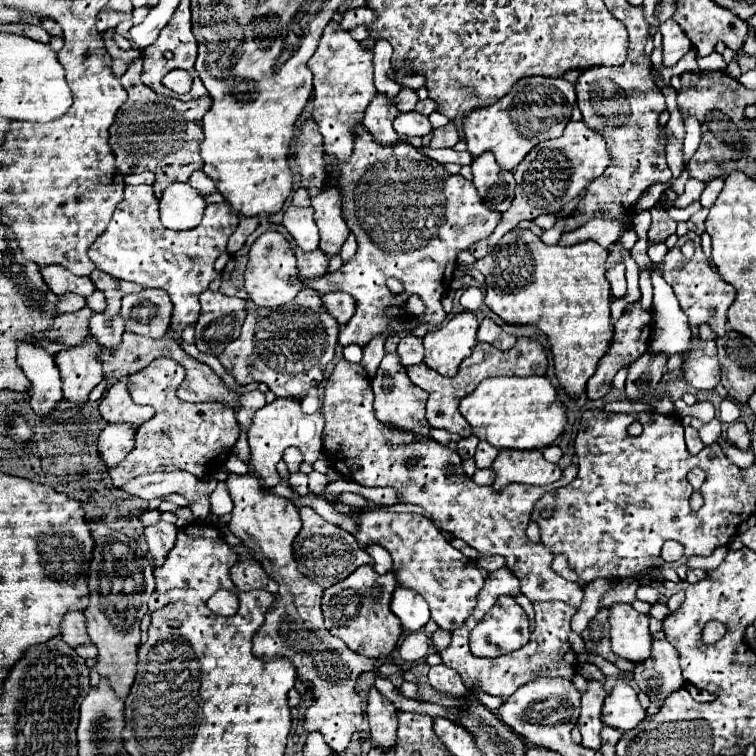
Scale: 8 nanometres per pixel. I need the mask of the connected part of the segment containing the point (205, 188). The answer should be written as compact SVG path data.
M198 170L198 172L194 172L192 176L190 176L190 180L188 180L202 196L208 196L208 194L212 194L212 192L216 192L216 184L202 172L202 170Z

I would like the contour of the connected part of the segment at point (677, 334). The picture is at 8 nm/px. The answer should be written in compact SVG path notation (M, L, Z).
M658 270L652 272L654 284L654 320L648 352L662 352L664 356L684 354L690 348L690 326L686 314L680 310L678 298L670 284L664 282Z

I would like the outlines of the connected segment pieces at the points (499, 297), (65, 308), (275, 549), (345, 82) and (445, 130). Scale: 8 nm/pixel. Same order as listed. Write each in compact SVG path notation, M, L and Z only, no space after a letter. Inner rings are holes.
M518 230L508 238L512 238L510 244L496 244L492 254L472 266L486 276L484 302L508 324L538 324L550 338L560 386L570 396L578 396L612 340L610 284L604 276L608 250L594 240L574 246L546 246L530 230L520 232L522 244L518 244Z
M64 294L58 296L58 312L72 312L72 310L80 310L82 306L86 306L86 300L78 294Z
M228 472L224 484L234 502L232 518L228 522L230 532L238 536L244 546L256 550L254 558L264 566L268 576L280 584L276 604L266 612L266 622L252 638L252 650L260 658L286 656L294 662L298 678L314 688L315 703L304 714L306 730L322 732L326 744L332 750L344 752L352 734L360 730L364 714L362 700L354 692L354 684L362 672L374 668L374 662L366 656L350 652L342 640L324 628L320 612L322 588L298 572L292 556L292 542L302 528L298 506L290 498L278 498L272 490L266 490L260 484L260 478L252 472L242 476Z
M330 22L318 42L314 56L308 62L314 74L314 120L324 136L326 154L338 160L346 160L354 148L352 144L352 126L362 120L366 106L376 96L372 84L374 76L374 52L364 48L362 42L354 40L348 30L338 22Z
M448 122L446 126L442 126L442 128L436 128L434 132L432 132L432 148L444 148L444 146L448 146L448 148L452 148L460 138L458 138L458 130L456 130L456 126L454 126L454 122Z

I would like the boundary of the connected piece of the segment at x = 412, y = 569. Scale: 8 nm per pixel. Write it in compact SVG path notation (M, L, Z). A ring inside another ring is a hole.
M360 512L358 522L358 544L366 548L370 542L378 542L392 554L398 584L416 590L428 602L430 616L440 628L452 632L466 622L466 618L476 608L476 596L484 586L484 576L476 562L454 548L432 520L422 514Z

